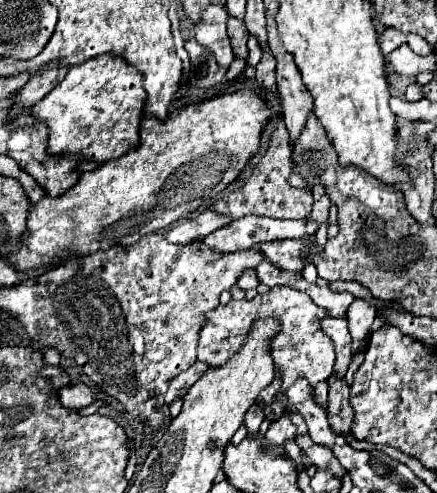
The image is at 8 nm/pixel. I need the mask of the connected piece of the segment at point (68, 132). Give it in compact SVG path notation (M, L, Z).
M107 53L75 65L53 91L33 105L33 117L49 127L51 155L81 155L105 163L139 147L139 123L145 101L143 75L125 63L123 57Z

